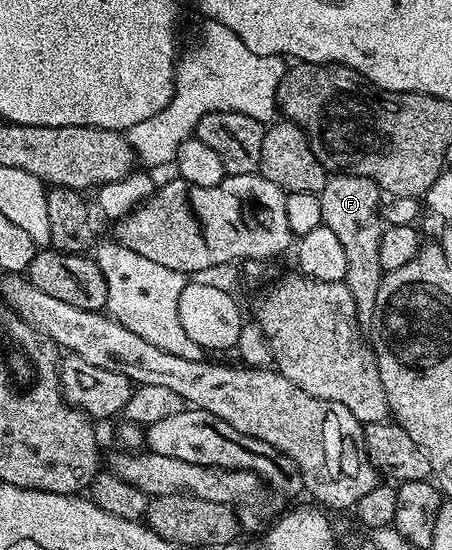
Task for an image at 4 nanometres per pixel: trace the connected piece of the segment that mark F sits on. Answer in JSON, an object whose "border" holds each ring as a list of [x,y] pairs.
{"border":[[[333,173],[326,180],[319,196],[322,205],[321,224],[331,227],[331,231],[339,235],[339,243],[343,243],[343,252],[347,254],[344,282],[351,291],[351,299],[355,299],[357,321],[362,327],[372,326],[375,299],[379,299],[379,283],[383,276],[379,263],[379,239],[383,228],[382,190],[363,175]]]}

